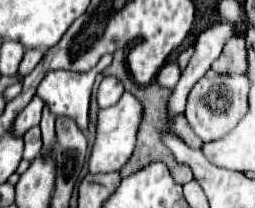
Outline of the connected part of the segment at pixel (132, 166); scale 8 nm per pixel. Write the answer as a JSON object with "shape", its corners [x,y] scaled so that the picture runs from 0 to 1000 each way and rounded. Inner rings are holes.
{"shape":[[[459,240],[443,260],[443,308],[427,327],[412,327],[404,346],[412,365],[459,365],[482,404],[490,404],[490,433],[514,442],[522,462],[537,462],[561,510],[569,510],[569,558],[561,558],[561,587],[553,587],[553,615],[545,615],[545,663],[537,663],[537,702],[529,702],[529,731],[514,750],[514,769],[498,779],[490,808],[475,808],[475,846],[514,846],[529,837],[545,808],[569,808],[576,788],[600,788],[600,779],[647,779],[671,817],[671,846],[686,856],[686,875],[702,885],[733,885],[757,865],[757,827],[749,808],[733,808],[725,788],[702,788],[686,769],[686,750],[671,750],[671,721],[639,692],[639,635],[678,635],[686,654],[702,654],[741,712],[765,712],[765,721],[788,721],[796,712],[796,673],[780,673],[780,654],[765,654],[765,635],[749,635],[749,606],[733,596],[733,567],[718,548],[694,548],[694,558],[671,558],[663,548],[663,519],[655,519],[655,481],[671,471],[671,442],[663,423],[639,423],[624,404],[576,404],[576,413],[545,413],[514,385],[514,356],[498,337],[498,308],[490,308],[490,240]]]}

